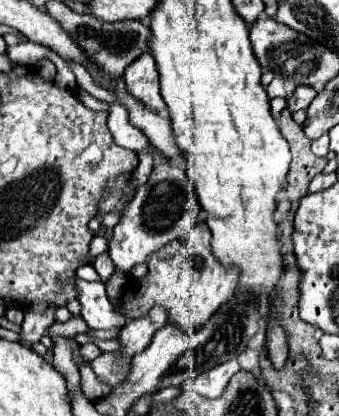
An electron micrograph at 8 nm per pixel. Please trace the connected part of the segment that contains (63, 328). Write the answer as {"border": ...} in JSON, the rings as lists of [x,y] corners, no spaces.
{"border":[[[71,317],[67,323],[53,323],[47,329],[47,335],[65,335],[65,337],[75,337],[77,333],[87,333],[89,325],[83,321],[83,317]]]}

